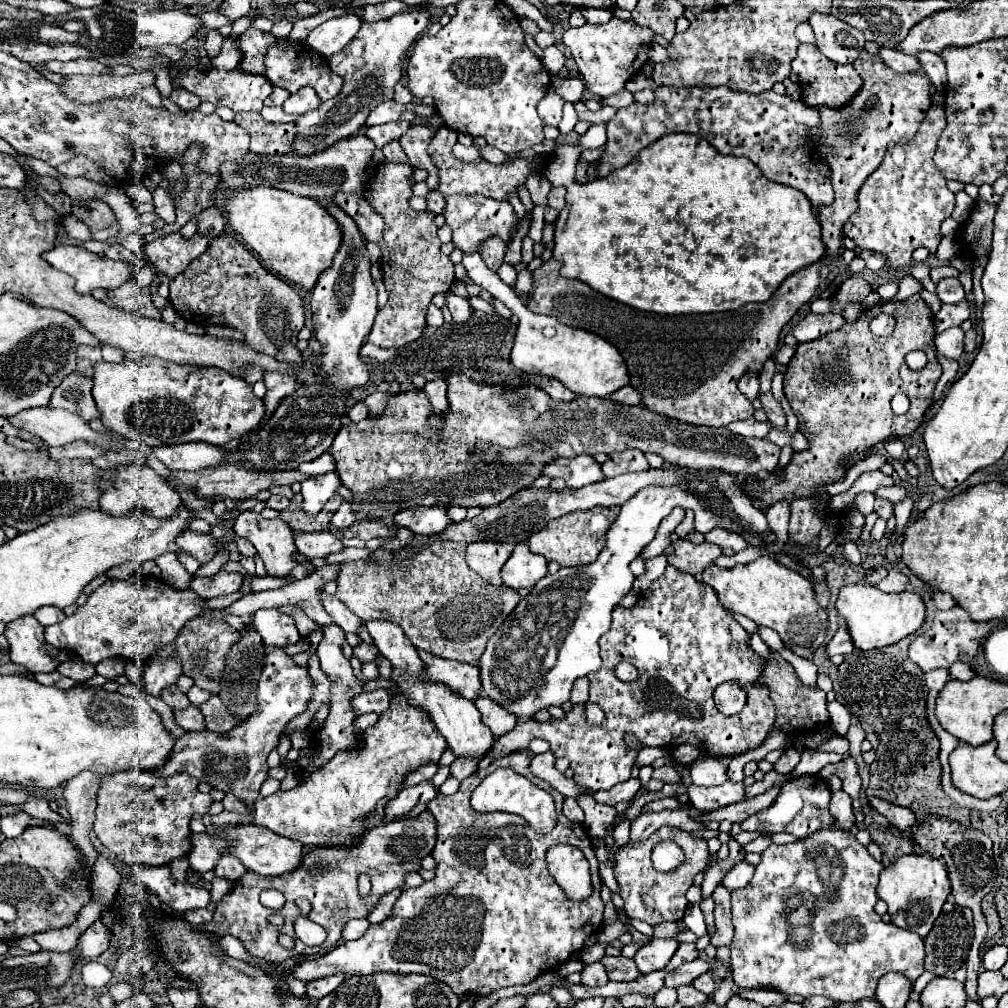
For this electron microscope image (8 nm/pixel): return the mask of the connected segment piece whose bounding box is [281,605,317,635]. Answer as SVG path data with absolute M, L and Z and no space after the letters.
M285 605L285 607L281 607L281 611L283 611L285 615L289 615L289 617L293 617L293 619L295 619L297 629L299 629L299 633L301 633L301 635L305 635L305 633L307 633L307 631L311 631L311 629L317 629L317 623L315 623L315 621L311 621L309 617L305 617L305 615L301 613L301 609L291 607L291 605Z

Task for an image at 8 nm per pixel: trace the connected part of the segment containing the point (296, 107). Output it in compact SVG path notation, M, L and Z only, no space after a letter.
M303 87L283 103L283 109L285 109L285 113L303 115L311 109L317 109L319 103L321 103L321 99L319 99L319 95L315 95L315 89L313 87Z

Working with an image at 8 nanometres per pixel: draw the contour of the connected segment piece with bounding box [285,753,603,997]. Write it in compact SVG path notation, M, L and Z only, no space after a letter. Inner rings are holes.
M513 753L507 757L501 757L493 761L487 769L475 771L471 777L467 777L459 791L455 795L443 795L439 793L431 803L427 803L427 809L433 813L437 821L437 845L433 849L433 857L437 861L435 877L427 881L421 887L405 889L401 897L397 899L393 913L383 923L371 925L363 937L357 941L347 941L333 951L329 951L323 957L309 959L297 963L293 969L287 969L285 975L293 975L295 979L307 983L315 979L323 979L335 973L343 975L373 975L373 973L423 973L439 979L441 983L447 983L455 995L479 995L485 997L497 989L511 987L511 985L525 985L533 981L537 975L557 969L561 963L565 963L573 953L581 951L585 945L585 939L593 933L597 933L603 925L603 901L601 901L601 879L597 871L597 859L593 853L591 839L587 835L587 829L579 823L569 821L563 815L563 795L557 789L551 789L551 795L555 799L557 807L557 825L551 833L541 835L531 829L531 825L521 819L521 815L511 813L477 813L471 805L471 793L475 787L487 777L491 771L499 767L515 769L517 773L531 779L537 787L547 785L547 781L533 775L529 769L529 755L527 753ZM557 843L569 843L579 847L589 865L591 865L591 879L593 879L593 895L591 899L583 903L573 903L567 899L564 891L553 883L553 879L547 875L545 867L545 851Z

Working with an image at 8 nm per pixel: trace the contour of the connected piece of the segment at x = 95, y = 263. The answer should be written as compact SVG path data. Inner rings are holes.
M57 245L43 253L43 259L55 269L75 277L75 291L79 295L89 295L93 289L115 289L133 273L131 265L89 253L79 245Z

